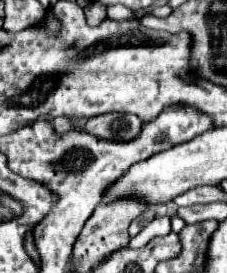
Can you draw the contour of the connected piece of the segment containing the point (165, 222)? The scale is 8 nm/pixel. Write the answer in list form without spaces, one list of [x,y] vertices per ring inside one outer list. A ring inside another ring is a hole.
[[[168,216],[154,219],[141,232],[132,238],[127,247],[139,249],[144,247],[153,237],[165,236],[171,232],[171,219]]]

